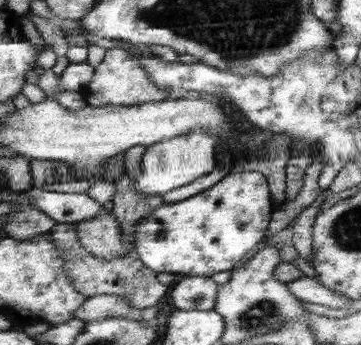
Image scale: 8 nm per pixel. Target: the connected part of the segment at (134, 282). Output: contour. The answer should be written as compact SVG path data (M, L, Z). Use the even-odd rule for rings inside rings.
M58 223L50 232L62 254L66 257L65 273L70 275L75 287L88 298L98 295L116 295L127 299L136 308L147 309L155 307L163 295L167 293L168 285L158 280L158 274L145 265L141 258L121 258L111 262L97 258L90 250L83 247L78 236L78 225Z

